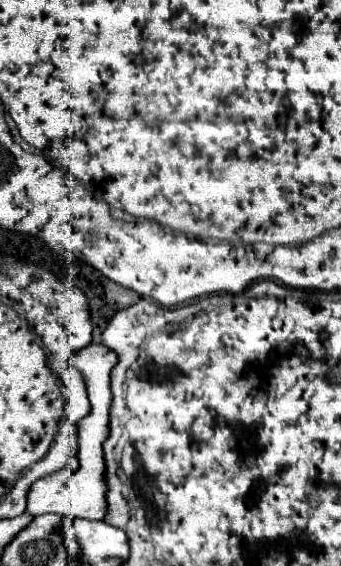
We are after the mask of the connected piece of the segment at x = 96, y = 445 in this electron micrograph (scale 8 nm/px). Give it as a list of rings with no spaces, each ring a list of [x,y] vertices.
[[[91,343],[85,349],[81,349],[71,363],[83,373],[87,387],[89,387],[89,401],[91,401],[91,413],[79,421],[79,443],[81,449],[77,453],[79,469],[71,471],[71,467],[45,477],[37,483],[33,483],[29,495],[27,495],[27,511],[31,515],[43,515],[43,513],[61,513],[69,519],[83,517],[83,519],[103,519],[107,515],[107,477],[105,477],[105,459],[103,459],[103,441],[109,435],[109,417],[111,417],[111,371],[117,365],[117,353],[109,351],[103,343]]]

